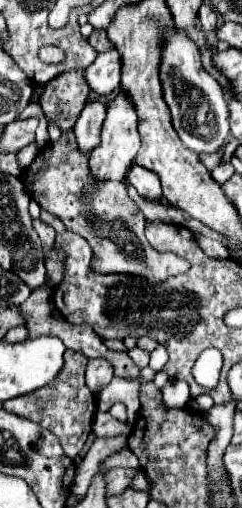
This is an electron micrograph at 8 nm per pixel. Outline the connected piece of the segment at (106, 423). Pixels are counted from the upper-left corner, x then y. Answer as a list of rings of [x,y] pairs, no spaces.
[[[97,413],[93,421],[93,433],[97,437],[115,437],[115,435],[129,435],[131,425],[113,419],[109,413]]]

